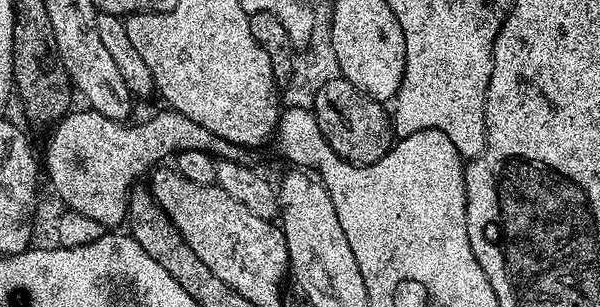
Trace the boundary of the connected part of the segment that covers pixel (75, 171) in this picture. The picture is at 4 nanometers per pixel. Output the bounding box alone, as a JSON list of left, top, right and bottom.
[43,107,254,227]

